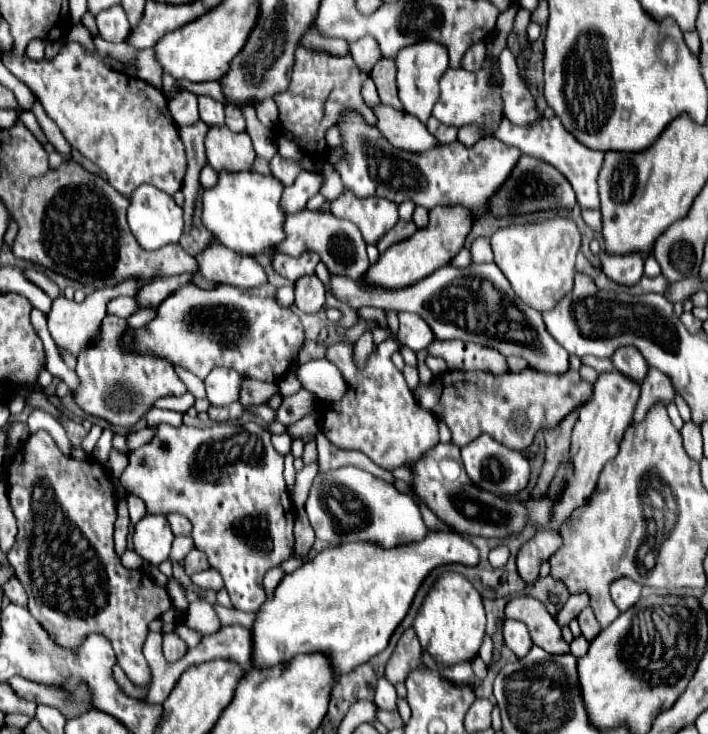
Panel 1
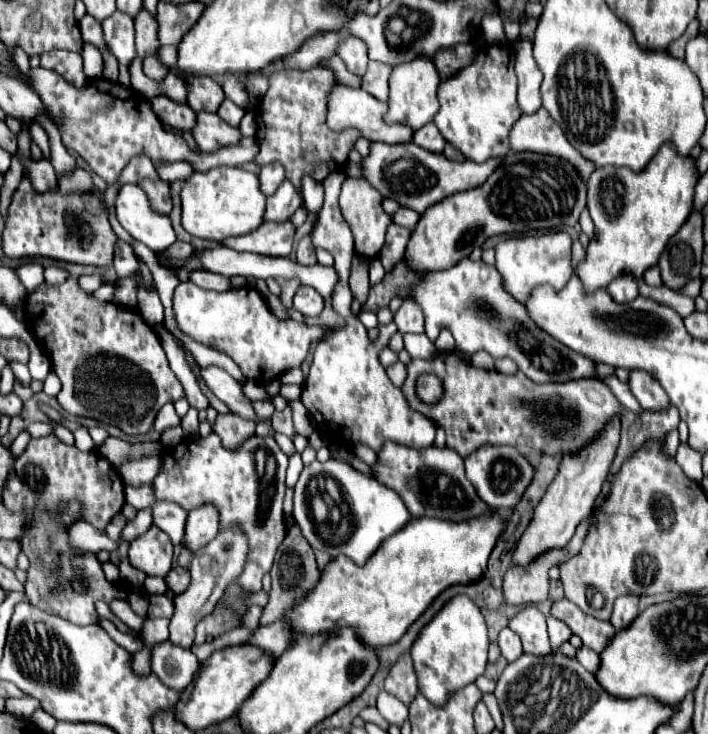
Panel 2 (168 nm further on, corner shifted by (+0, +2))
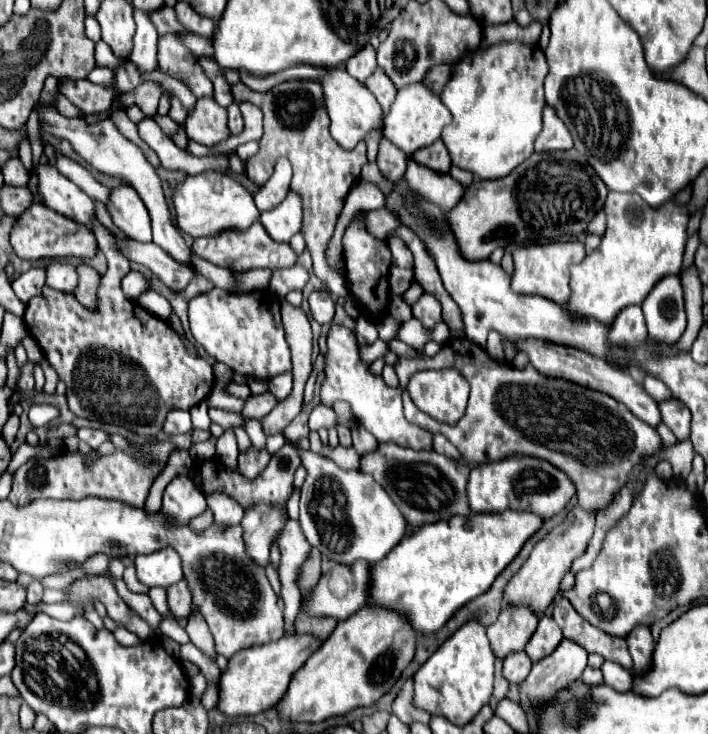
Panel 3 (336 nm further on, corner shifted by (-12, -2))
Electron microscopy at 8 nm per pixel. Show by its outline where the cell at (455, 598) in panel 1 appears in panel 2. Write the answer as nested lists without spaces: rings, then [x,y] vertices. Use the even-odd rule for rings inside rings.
[[[466,595],[450,599],[434,619],[420,631],[412,643],[412,659],[418,675],[418,687],[434,705],[442,705],[450,691],[474,683],[486,669],[488,627],[480,607]]]

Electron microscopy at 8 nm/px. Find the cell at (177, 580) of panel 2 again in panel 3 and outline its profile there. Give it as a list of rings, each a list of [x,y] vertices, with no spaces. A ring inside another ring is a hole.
[[[178,581],[176,585],[166,589],[168,595],[168,609],[172,613],[172,617],[180,619],[180,617],[188,617],[192,611],[192,597],[190,597],[190,589],[186,585],[186,581]]]

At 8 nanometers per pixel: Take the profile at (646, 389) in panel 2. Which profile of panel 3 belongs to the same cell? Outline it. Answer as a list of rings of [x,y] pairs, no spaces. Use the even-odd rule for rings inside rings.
[[[672,399],[672,401],[662,401],[660,411],[662,411],[662,421],[674,431],[678,441],[686,441],[690,435],[690,419],[692,419],[688,407],[684,407],[682,401]]]

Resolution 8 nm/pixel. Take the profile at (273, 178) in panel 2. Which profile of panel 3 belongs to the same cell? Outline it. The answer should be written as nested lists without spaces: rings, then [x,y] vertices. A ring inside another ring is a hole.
[[[278,159],[272,177],[254,195],[254,203],[262,213],[278,207],[286,199],[290,191],[290,177],[292,177],[292,169],[288,159]]]

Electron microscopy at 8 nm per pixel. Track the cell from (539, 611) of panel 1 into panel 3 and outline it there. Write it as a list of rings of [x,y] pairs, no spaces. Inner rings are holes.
[[[542,615],[538,621],[538,629],[534,631],[532,639],[526,645],[526,655],[532,659],[532,663],[536,663],[546,655],[550,655],[560,641],[562,641],[562,631],[558,623],[552,617]]]

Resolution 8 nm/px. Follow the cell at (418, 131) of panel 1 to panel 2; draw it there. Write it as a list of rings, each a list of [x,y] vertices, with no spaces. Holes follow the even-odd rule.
[[[336,85],[328,99],[328,127],[334,131],[342,131],[346,127],[356,127],[362,131],[362,137],[368,141],[382,143],[410,143],[414,131],[408,131],[404,123],[384,123],[384,111],[388,111],[388,103],[380,103],[372,99],[364,89],[352,89],[346,85]]]

